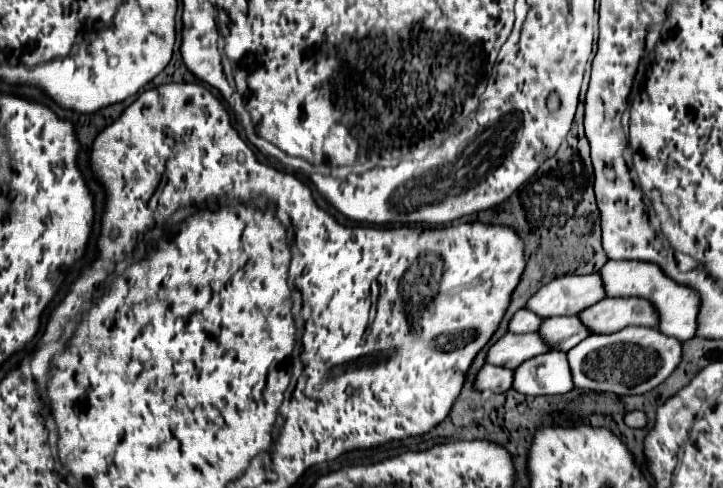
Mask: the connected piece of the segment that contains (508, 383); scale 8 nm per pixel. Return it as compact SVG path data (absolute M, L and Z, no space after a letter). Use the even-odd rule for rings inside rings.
M484 364L484 368L478 372L476 376L476 388L480 392L506 392L512 388L514 382L514 370L510 368L502 368L502 366L492 366L492 364Z

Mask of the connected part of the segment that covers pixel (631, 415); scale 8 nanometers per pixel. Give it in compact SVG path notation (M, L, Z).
M628 412L624 422L630 426L630 428L644 428L646 426L646 414L644 412Z

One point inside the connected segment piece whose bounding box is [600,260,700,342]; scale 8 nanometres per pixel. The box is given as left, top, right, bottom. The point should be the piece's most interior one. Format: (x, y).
(678, 305)

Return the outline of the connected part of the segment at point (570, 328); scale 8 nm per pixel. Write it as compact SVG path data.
M560 316L560 318L548 318L540 326L540 336L554 348L568 352L576 344L580 344L584 338L588 338L592 332L580 322L578 316Z

